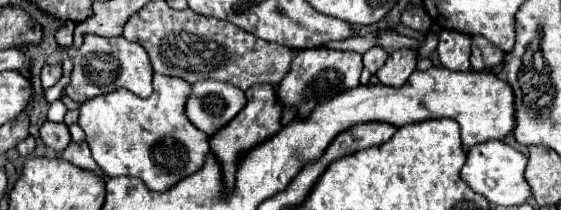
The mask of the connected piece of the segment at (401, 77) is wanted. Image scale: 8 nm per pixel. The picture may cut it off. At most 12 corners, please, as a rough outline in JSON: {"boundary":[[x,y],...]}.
{"boundary":[[397,50],[379,70],[387,86],[403,86],[417,50]]}

